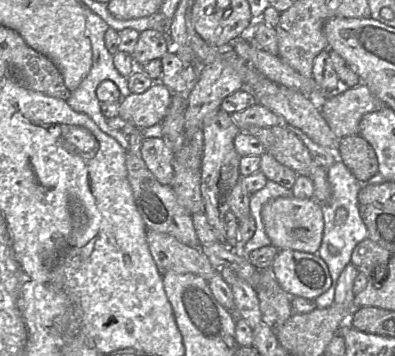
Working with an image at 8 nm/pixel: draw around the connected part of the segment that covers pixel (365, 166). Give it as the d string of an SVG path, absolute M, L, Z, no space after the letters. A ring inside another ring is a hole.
M358 134L340 138L336 146L336 155L361 183L367 183L378 174L375 151Z

